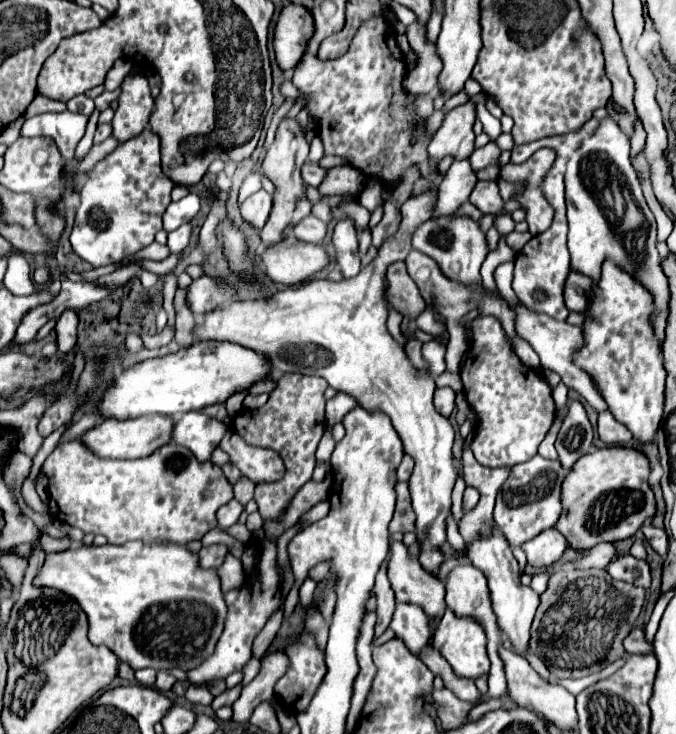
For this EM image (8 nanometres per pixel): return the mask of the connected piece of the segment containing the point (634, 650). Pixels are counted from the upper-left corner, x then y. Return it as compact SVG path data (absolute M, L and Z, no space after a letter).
M632 628L632 632L624 638L624 650L628 654L640 654L640 652L650 652L652 644L644 640L644 632L640 628Z

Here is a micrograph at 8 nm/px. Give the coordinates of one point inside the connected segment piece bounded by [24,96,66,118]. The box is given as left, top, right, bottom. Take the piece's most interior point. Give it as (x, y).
(40, 105)

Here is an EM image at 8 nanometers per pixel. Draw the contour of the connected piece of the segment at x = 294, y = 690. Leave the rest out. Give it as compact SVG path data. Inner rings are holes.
M302 632L298 644L286 648L286 654L290 658L290 668L276 682L274 692L282 706L292 712L300 712L310 704L316 688L326 674L324 654L316 648L314 638L306 632Z

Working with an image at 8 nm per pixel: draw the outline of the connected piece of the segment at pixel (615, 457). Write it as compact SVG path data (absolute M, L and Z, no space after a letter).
M596 448L584 454L564 478L562 514L554 528L576 552L586 552L600 542L630 538L656 512L648 474L650 466L646 456L632 448Z

